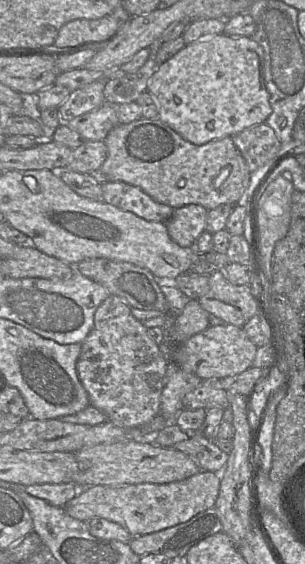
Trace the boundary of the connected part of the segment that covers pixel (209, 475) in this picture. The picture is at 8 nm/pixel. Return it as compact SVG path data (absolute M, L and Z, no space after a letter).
M199 471L197 474L181 481L163 484L142 483L127 486L90 486L82 491L63 508L74 519L87 522L92 518L104 518L118 523L133 537L142 536L187 522L198 513L215 506L220 489L220 473Z

